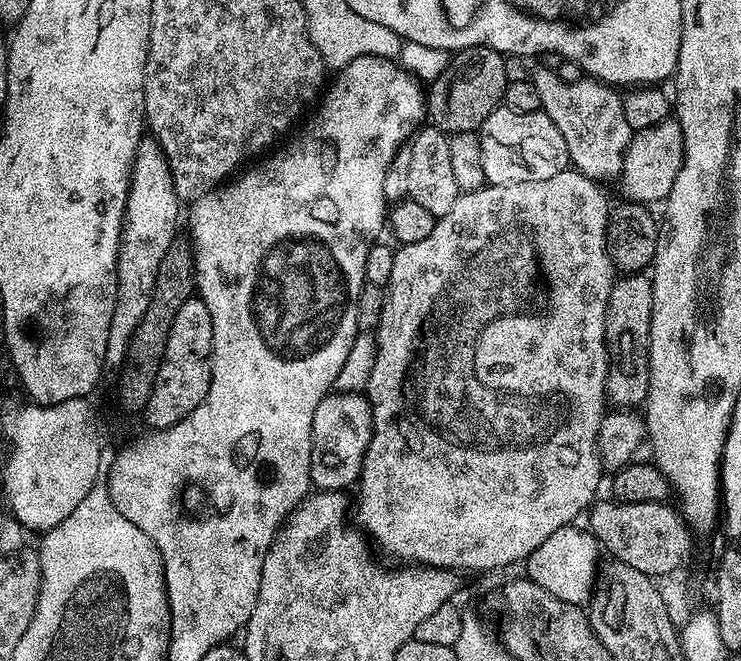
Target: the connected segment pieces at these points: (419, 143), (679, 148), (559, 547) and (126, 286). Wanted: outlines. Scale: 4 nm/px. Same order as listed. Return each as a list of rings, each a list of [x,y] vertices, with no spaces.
[[[433,126],[423,128],[411,137],[407,146],[398,149],[392,158],[383,183],[383,196],[385,201],[392,204],[407,197],[418,202],[418,206],[430,210],[432,216],[439,218],[450,214],[450,209],[460,197],[461,191],[458,182],[454,182],[454,173],[450,167],[449,133]]]
[[[667,118],[657,124],[637,131],[624,152],[624,192],[629,201],[651,205],[651,200],[667,201],[672,193],[678,170],[684,165],[684,135],[675,118]]]
[[[580,526],[554,530],[554,534],[550,534],[550,538],[542,542],[542,546],[532,551],[530,579],[562,602],[584,606],[591,601],[592,590],[596,587],[596,574],[602,560],[602,545],[591,532],[583,527],[576,527]]]
[[[141,139],[138,150],[132,159],[132,173],[128,183],[128,197],[124,211],[124,226],[120,229],[120,245],[118,246],[118,262],[116,263],[116,305],[114,318],[110,318],[110,334],[106,338],[106,354],[104,363],[109,369],[119,369],[124,362],[124,355],[130,346],[130,338],[134,330],[138,330],[138,322],[142,322],[142,314],[146,314],[146,306],[150,306],[150,298],[154,294],[154,278],[158,278],[158,266],[162,266],[162,258],[166,258],[166,250],[177,239],[176,223],[182,220],[182,201],[177,193],[176,184],[172,181],[168,160],[164,157],[157,140]]]

